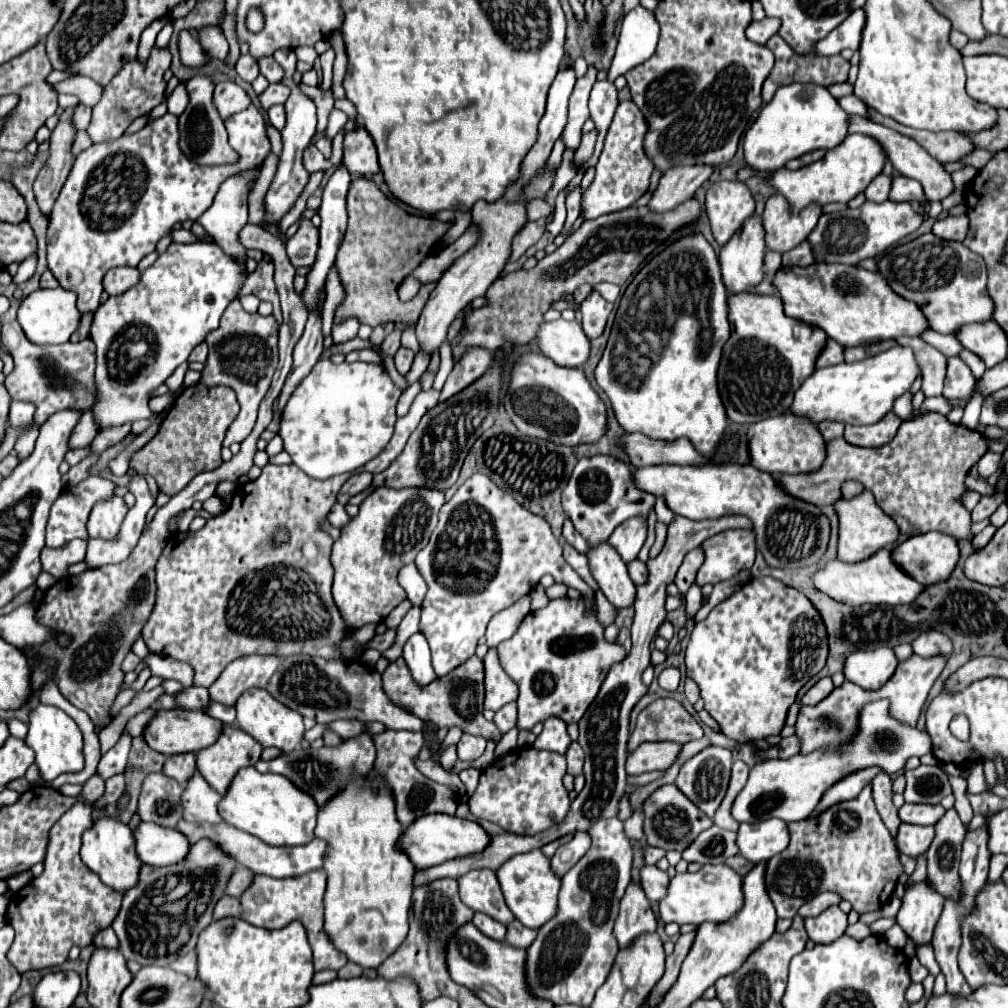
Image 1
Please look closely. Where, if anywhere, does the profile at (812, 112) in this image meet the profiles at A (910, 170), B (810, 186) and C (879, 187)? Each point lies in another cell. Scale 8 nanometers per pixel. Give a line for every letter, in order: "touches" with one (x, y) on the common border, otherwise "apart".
A: touches (849, 125)
B: touches (838, 145)
C: apart

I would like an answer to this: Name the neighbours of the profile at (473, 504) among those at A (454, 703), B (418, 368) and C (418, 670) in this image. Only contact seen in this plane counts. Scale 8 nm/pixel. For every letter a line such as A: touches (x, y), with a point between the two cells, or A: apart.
A: touches (457, 666)
B: apart
C: touches (430, 653)

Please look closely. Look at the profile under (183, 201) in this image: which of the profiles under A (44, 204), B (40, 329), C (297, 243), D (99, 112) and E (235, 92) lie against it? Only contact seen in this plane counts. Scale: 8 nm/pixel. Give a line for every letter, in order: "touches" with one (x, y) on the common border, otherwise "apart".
A: touches (62, 187)
B: touches (76, 299)
C: apart
D: touches (108, 139)
E: touches (238, 111)

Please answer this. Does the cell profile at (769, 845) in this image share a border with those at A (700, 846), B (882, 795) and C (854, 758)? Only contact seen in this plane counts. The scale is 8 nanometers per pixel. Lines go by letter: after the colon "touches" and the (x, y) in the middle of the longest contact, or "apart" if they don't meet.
A: touches (735, 843)
B: apart
C: touches (764, 819)

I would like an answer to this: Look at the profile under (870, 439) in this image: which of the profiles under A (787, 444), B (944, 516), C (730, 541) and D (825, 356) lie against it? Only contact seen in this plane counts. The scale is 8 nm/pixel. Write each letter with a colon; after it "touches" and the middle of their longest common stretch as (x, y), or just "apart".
A: apart
B: touches (872, 447)
C: apart
D: apart

